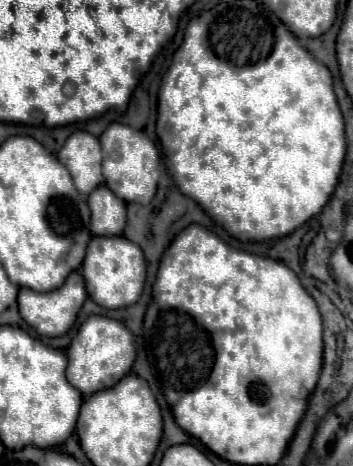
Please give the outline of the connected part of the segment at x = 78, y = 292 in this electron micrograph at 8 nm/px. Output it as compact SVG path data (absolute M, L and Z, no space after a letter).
M72 272L68 280L52 292L32 292L30 288L22 288L18 294L18 310L22 320L28 326L32 326L40 336L62 336L74 324L76 314L84 304L84 300L86 300L84 278L78 272Z

